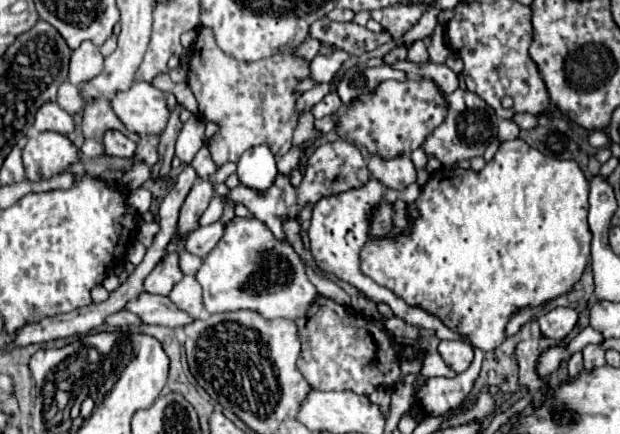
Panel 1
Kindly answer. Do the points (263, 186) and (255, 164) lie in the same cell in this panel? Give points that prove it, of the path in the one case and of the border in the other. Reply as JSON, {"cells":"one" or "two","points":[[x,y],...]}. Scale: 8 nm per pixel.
{"cells":"one","points":[[261,175]]}

